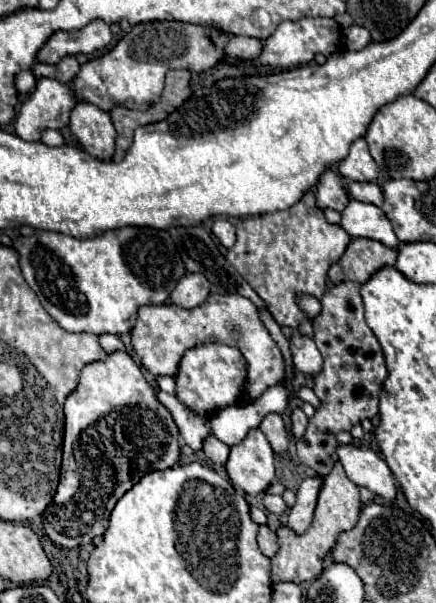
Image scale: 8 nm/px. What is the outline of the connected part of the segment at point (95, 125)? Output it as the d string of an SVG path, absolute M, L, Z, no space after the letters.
M77 103L71 111L69 129L89 155L101 161L109 161L113 157L117 133L109 113L89 103Z

